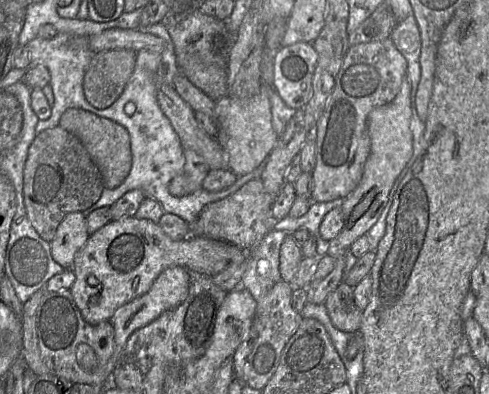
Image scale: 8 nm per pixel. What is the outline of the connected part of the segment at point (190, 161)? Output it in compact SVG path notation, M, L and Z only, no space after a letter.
M188 148L184 149L184 157L186 162L184 165L183 173L176 176L169 185L169 191L171 195L175 197L187 196L189 194L194 193L197 190L202 189L203 180L210 171L210 167L207 164L207 162L204 160L204 158L201 157L192 149Z

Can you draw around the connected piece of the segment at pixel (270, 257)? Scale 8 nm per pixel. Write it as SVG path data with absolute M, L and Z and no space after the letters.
M273 229L250 252L248 268L240 287L248 290L258 302L281 279L279 256L288 233Z

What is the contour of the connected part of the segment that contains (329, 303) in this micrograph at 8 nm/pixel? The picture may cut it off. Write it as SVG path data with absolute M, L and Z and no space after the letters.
M343 281L328 295L325 306L337 329L348 333L359 331L362 312L354 302L354 287Z

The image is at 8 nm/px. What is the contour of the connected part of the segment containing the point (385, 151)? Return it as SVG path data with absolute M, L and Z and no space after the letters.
M405 76L397 96L391 102L374 108L368 115L370 153L364 165L361 181L354 191L341 202L343 228L337 238L329 241L330 248L327 253L333 258L346 255L353 242L367 235L387 206L395 181L413 155L411 117L411 87Z

